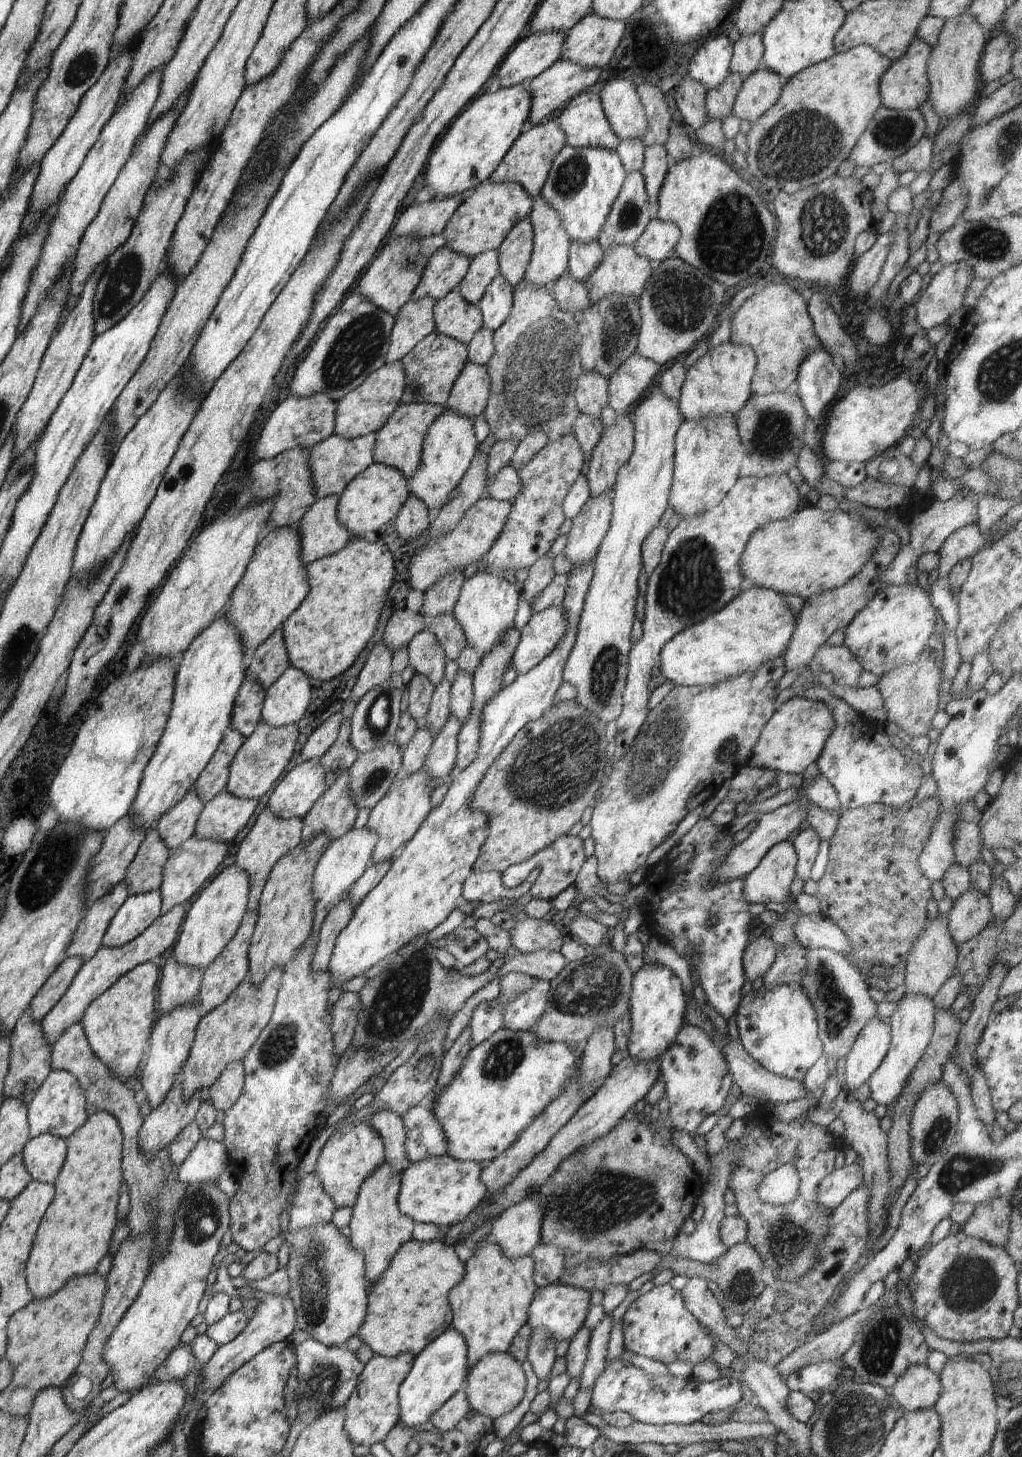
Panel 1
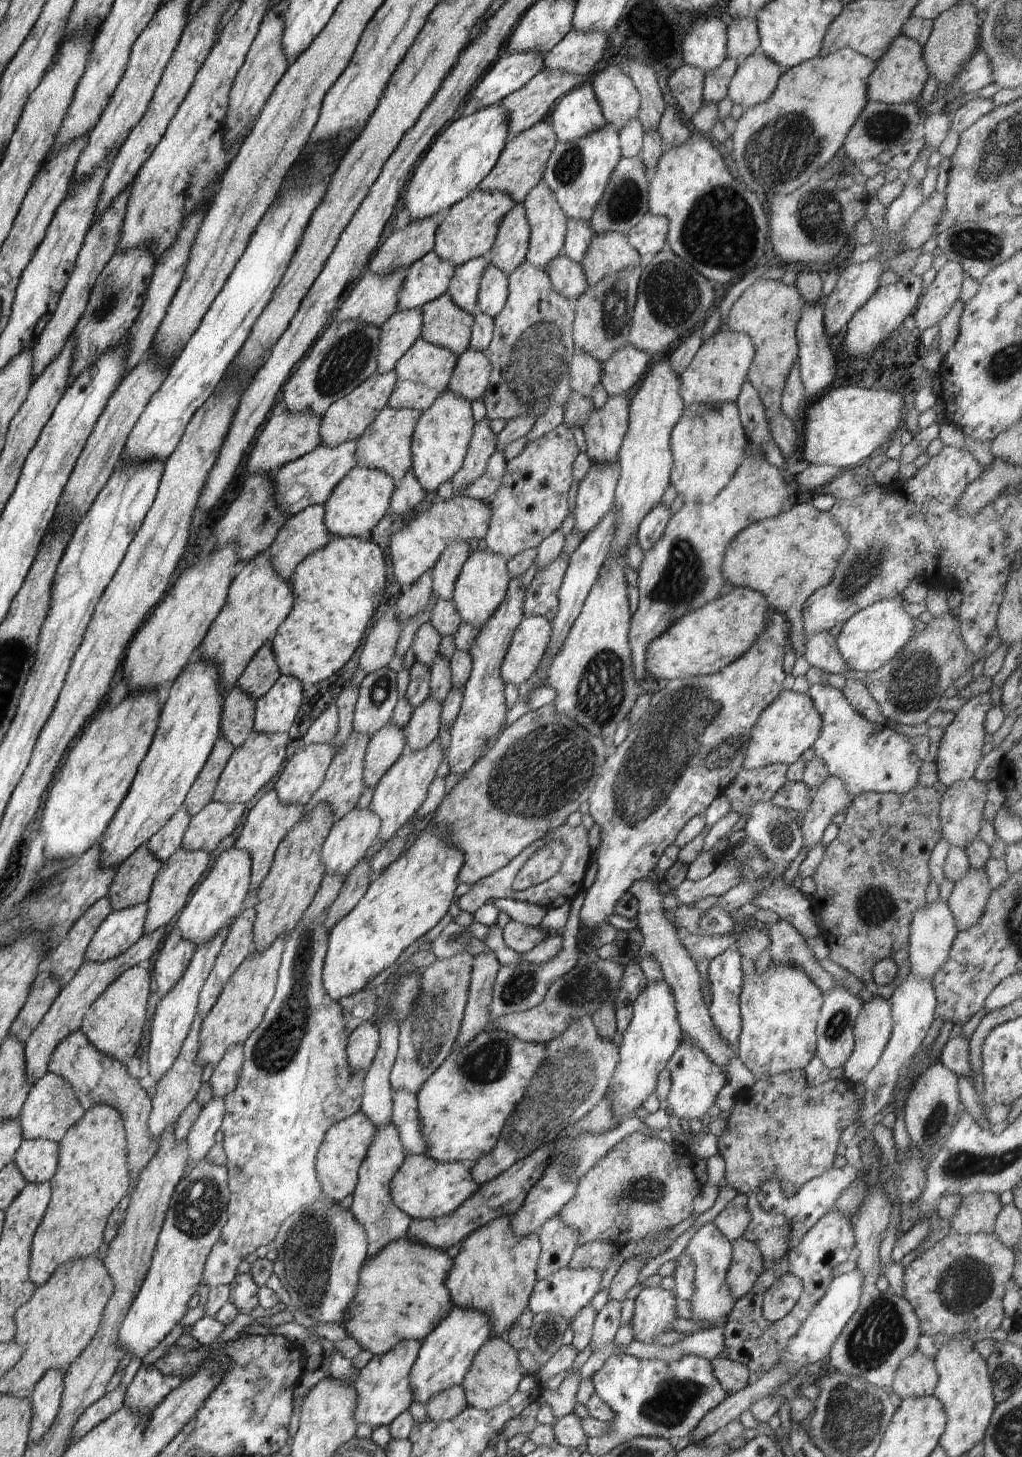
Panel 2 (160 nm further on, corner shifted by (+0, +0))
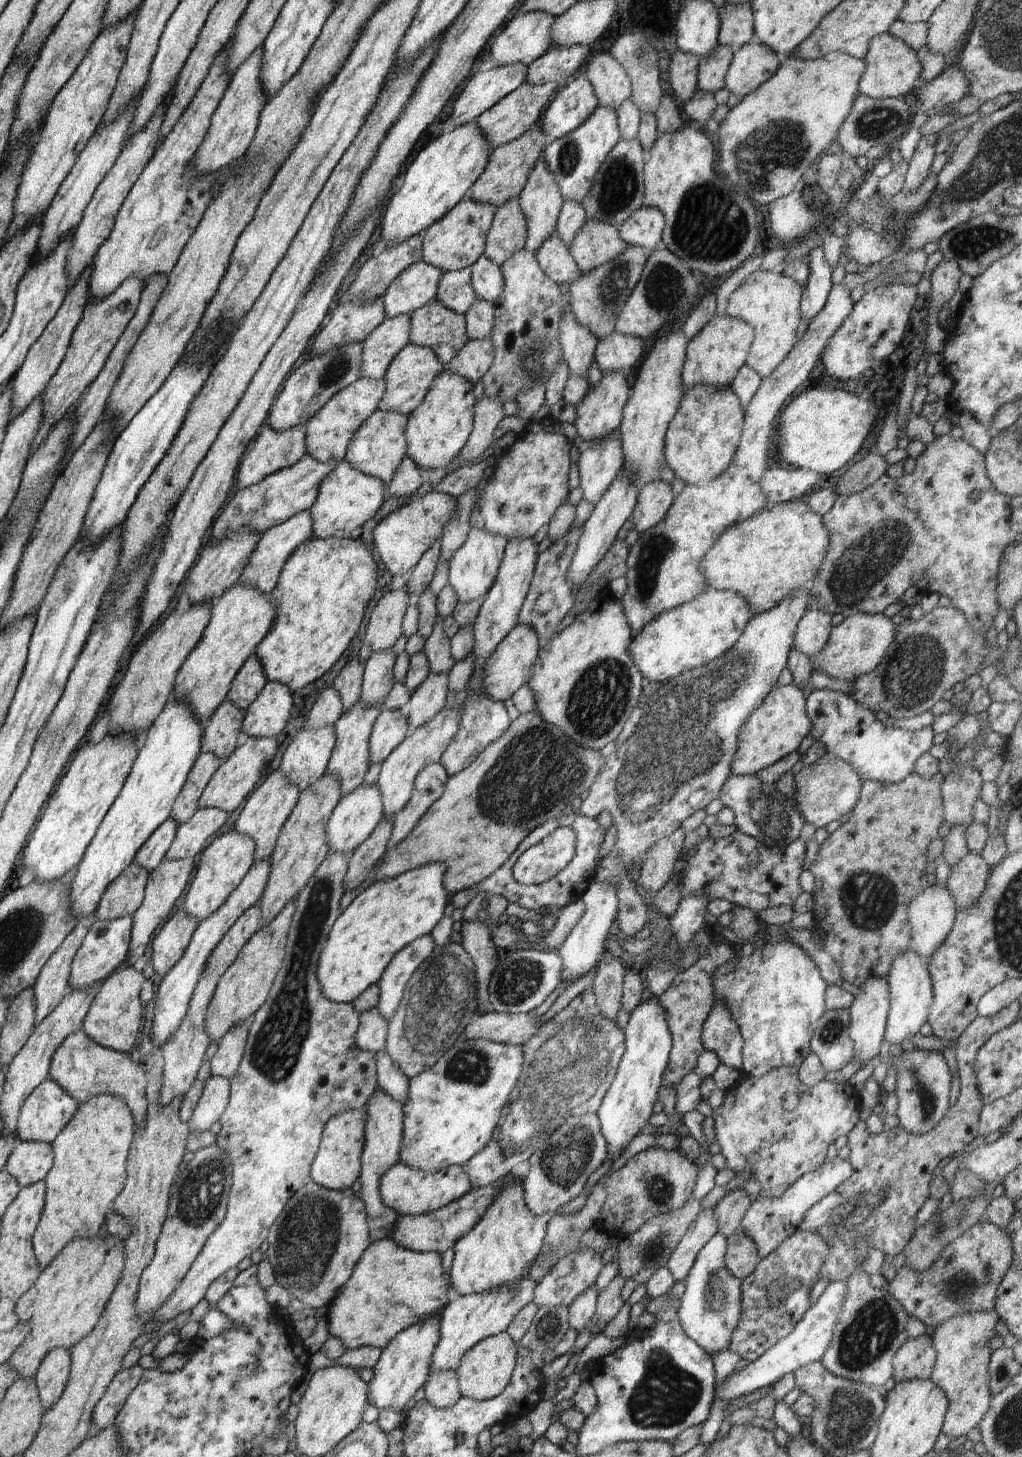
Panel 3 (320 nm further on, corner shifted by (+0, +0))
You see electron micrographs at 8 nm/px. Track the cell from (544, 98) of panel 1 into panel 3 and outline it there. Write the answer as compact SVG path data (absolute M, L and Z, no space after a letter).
M550 81L542 85L531 85L530 83L522 83L516 90L507 94L500 102L482 113L477 120L477 127L489 142L492 148L512 142L520 138L530 127L536 124L536 120L540 118L540 112L544 110L544 106L552 100L552 94L556 92L557 82Z

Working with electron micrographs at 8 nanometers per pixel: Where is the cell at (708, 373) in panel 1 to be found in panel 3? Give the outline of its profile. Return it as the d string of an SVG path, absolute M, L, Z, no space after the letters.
M718 313L702 327L687 344L682 371L684 391L694 385L730 386L740 367L745 364L753 341L754 329L750 324L730 316Z

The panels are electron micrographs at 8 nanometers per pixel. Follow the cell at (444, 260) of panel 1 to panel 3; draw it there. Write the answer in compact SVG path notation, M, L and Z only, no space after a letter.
M424 261L405 268L383 294L387 318L409 314L434 299L442 274L439 268Z

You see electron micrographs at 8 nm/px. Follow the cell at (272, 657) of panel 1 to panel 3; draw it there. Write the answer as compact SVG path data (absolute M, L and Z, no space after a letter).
M252 653L232 680L226 700L233 702L240 710L247 709L267 682L256 653Z

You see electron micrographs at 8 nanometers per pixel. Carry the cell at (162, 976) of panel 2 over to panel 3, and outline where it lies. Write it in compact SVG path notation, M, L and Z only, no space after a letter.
M182 906L166 921L152 941L154 971L163 977L182 958L197 923Z

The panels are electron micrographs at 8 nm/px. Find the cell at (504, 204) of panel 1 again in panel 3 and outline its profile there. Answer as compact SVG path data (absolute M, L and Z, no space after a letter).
M467 196L438 222L425 230L422 239L422 261L439 268L442 273L471 267L485 251L485 242L497 207L473 201Z

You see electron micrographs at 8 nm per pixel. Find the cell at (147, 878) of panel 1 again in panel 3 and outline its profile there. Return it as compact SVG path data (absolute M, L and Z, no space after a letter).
M137 863L127 866L104 891L95 910L97 920L111 921L133 915L142 904L148 875Z

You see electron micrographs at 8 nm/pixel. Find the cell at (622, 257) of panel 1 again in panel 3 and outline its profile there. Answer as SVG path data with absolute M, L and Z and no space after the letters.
M587 218L568 248L580 270L582 272L588 272L616 258L621 252L626 250L628 245L627 242L624 242L620 238L618 227L596 219Z

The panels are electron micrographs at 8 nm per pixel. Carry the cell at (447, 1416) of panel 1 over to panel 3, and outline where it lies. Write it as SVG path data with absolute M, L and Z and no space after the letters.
M430 1371L424 1383L425 1399L437 1409L452 1406L461 1396L454 1371Z

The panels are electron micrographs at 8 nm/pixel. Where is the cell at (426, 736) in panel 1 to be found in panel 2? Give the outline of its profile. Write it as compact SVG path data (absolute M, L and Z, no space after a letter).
M432 697L426 698L412 711L412 716L404 726L407 747L413 751L428 746L438 739L441 727L441 704Z

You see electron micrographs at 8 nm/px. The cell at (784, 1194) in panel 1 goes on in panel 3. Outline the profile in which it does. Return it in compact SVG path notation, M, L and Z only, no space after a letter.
M841 1157L825 1158L825 1161L812 1172L795 1180L780 1196L766 1196L752 1199L748 1210L743 1214L740 1230L758 1246L760 1258L774 1252L774 1249L801 1226L804 1213L821 1198L834 1192L838 1186L850 1178L853 1168L850 1161Z

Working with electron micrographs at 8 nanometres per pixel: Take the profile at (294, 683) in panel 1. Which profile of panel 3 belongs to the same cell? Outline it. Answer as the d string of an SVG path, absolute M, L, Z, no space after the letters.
M268 681L246 709L241 731L252 738L275 739L284 730L293 705L293 693L282 683Z

